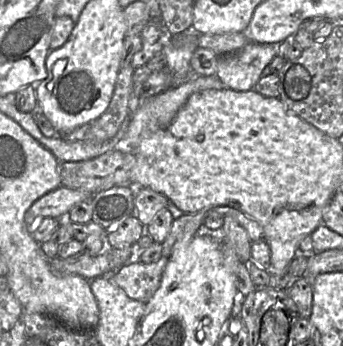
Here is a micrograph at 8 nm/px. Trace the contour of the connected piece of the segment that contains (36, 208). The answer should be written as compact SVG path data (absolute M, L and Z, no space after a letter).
M61 185L37 199L27 210L26 223L31 233L32 225L43 217L65 218L77 203L90 199L93 193Z

